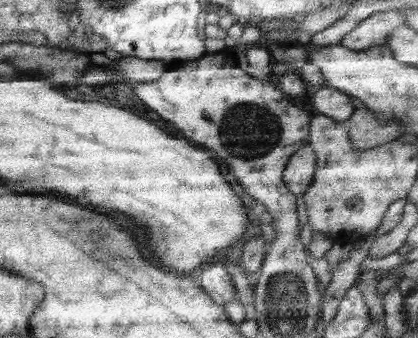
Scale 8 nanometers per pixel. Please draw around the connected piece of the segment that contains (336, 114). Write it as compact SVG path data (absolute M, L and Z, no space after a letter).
M321 86L321 90L317 90L307 100L309 106L313 106L313 114L317 112L317 116L327 116L333 122L343 122L343 124L347 124L349 116L357 108L357 104L351 98L347 98L343 92L327 86Z

